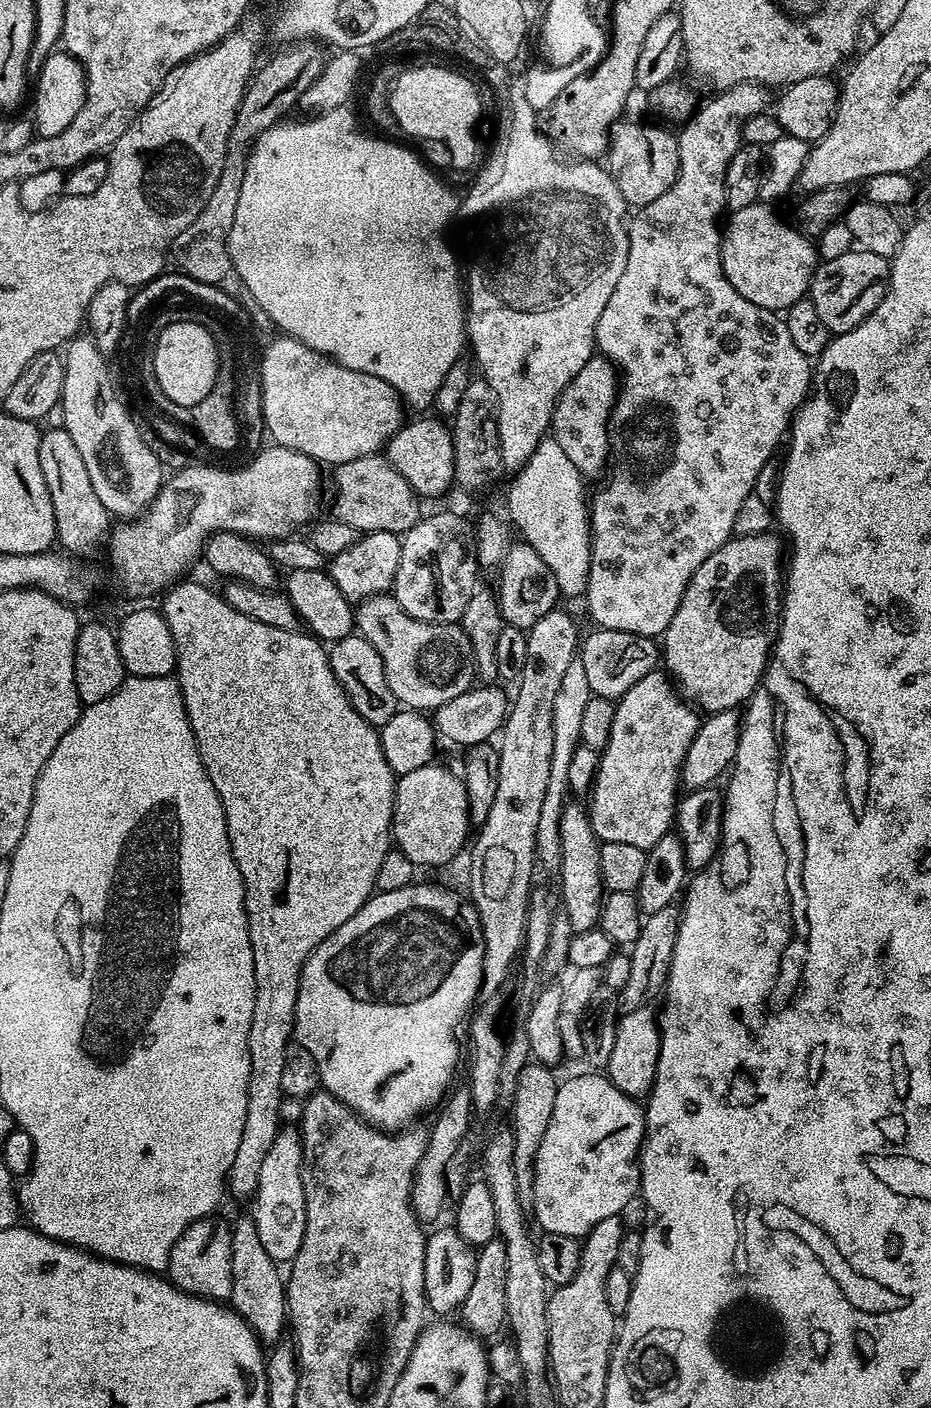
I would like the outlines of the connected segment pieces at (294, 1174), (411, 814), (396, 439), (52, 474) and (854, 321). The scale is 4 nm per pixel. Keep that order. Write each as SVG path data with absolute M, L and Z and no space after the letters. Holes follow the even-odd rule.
M285 1125L275 1136L274 1143L266 1154L258 1174L254 1203L254 1220L252 1227L258 1232L266 1254L277 1264L291 1263L301 1248L305 1237L306 1204L305 1190L301 1182L302 1144L301 1134L297 1127Z
M439 762L426 766L418 766L418 770L410 770L410 774L399 777L394 794L394 810L392 811L392 838L395 847L416 866L425 864L428 868L436 868L439 864L448 864L470 840L470 825L468 823L468 795L463 779L456 776L448 768L443 768Z
M443 419L412 420L401 423L396 433L388 439L386 455L389 462L410 482L417 497L440 496L448 487L452 488L455 474L454 448L449 425ZM444 424L446 425L444 425Z
M48 426L41 431L38 462L42 465L42 478L46 478L46 490L50 490L50 502L54 506L59 547L76 558L90 555L99 544L101 547L105 543L110 531L110 517L90 482L82 454L63 426Z
M853 250L839 258L817 263L816 270L812 273L810 299L829 333L854 331L876 309L888 289L889 271L890 264L885 257L863 250Z

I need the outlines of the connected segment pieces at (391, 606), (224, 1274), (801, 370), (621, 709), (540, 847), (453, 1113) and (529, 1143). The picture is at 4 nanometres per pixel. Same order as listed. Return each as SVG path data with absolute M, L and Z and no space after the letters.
M391 594L371 596L355 605L355 631L378 650L394 698L408 710L435 710L467 692L477 679L468 635L459 623L435 624L410 618Z
M210 1215L195 1220L178 1238L178 1242L174 1242L170 1250L166 1276L181 1292L187 1292L189 1296L228 1302L232 1299L232 1234L229 1225L226 1226L216 1219L215 1215Z
M736 84L733 88L725 88L719 91L712 101L701 107L683 125L684 128L678 132L680 142L680 169L676 175L676 180L670 186L670 190L666 190L666 194L662 194L662 198L654 198L654 202L650 202L645 208L639 209L635 213L636 217L631 217L628 224L628 257L626 258L626 270L622 274L622 278L618 278L618 286L614 286L614 294L610 294L610 302L606 302L606 310L602 310L602 318L598 318L598 326L596 327L596 348L599 355L605 356L610 363L617 369L619 388L616 393L616 404L612 407L612 413L608 419L608 442L610 445L610 472L612 468L612 481L605 486L601 492L591 493L590 496L590 515L588 517L588 525L592 528L592 549L590 550L590 568L588 570L588 585L584 591L583 599L588 600L588 612L592 615L593 625L605 628L606 630L622 630L626 634L638 634L639 636L651 636L653 638L663 637L666 626L670 626L670 618L674 618L674 610L678 610L678 602L682 602L682 594L686 594L686 586L690 582L690 578L698 570L698 566L702 566L702 562L706 562L706 558L710 558L710 554L714 554L714 550L718 550L727 540L733 539L734 518L738 518L738 510L742 510L742 502L746 502L746 494L750 494L750 490L754 486L754 482L758 478L758 474L762 469L769 467L768 459L772 456L772 451L776 447L781 447L782 441L785 439L786 433L790 428L790 421L795 416L796 411L804 404L808 398L809 391L812 386L812 378L814 375L813 365L810 358L806 354L802 354L802 350L798 350L798 346L794 346L794 342L790 338L790 330L786 330L783 319L777 313L754 306L754 302L746 302L746 298L742 298L742 294L738 294L738 290L734 290L734 286L730 286L730 282L724 273L724 267L720 261L720 242L722 239L721 225L716 225L716 219L720 216L720 211L725 211L724 203L724 179L726 178L726 166L730 166L730 158L734 158L734 154L740 149L742 143L742 133L744 123L748 121L754 114L765 111L770 104L770 96L768 100L769 89L762 84Z
M660 670L647 672L638 678L638 682L634 682L634 686L630 686L615 701L613 712L609 740L599 753L600 764L587 797L587 814L600 842L626 842L627 845L647 850L654 846L654 842L658 842L658 838L669 835L673 827L678 803L676 787L679 789L682 784L680 767L684 764L690 742L694 742L694 734L700 729L702 716L681 697L673 681Z
M574 662L570 670L562 677L562 686L554 698L554 730L553 750L550 754L550 782L546 782L546 798L542 798L542 814L538 814L538 830L536 831L536 859L552 874L560 870L559 820L562 818L563 808L569 801L568 775L570 774L570 758L574 750L581 743L579 731L581 729L582 710L586 702L593 696L590 682L586 682L586 670L582 670L579 662Z
M457 1083L447 1093L446 1099L435 1116L436 1121L433 1122L432 1128L430 1127L428 1135L428 1146L414 1170L414 1178L412 1179L410 1197L412 1213L422 1222L439 1218L440 1211L444 1208L444 1200L449 1199L448 1187L446 1186L446 1162L450 1162L450 1158L454 1158L454 1150L458 1150L461 1142L469 1139L470 1136L468 1123L471 1122L472 1116L474 1117L474 1109L467 1083Z
M529 1062L525 1065L517 1080L516 1092L510 1105L512 1112L512 1124L510 1131L513 1136L514 1152L512 1153L512 1167L516 1179L516 1192L520 1205L525 1209L531 1209L534 1198L534 1170L536 1158L542 1137L550 1122L554 1110L554 1100L557 1098L558 1079L553 1069L544 1064Z

